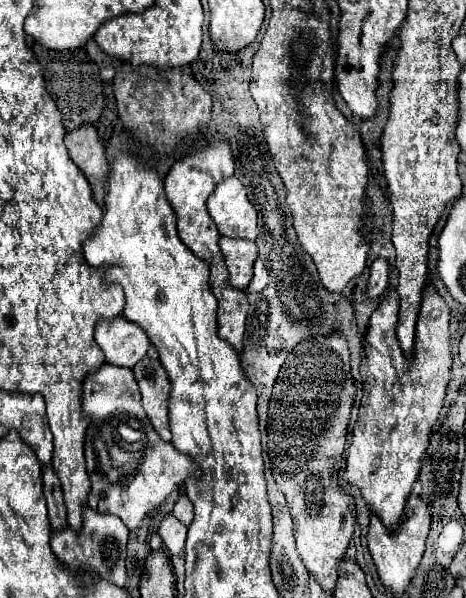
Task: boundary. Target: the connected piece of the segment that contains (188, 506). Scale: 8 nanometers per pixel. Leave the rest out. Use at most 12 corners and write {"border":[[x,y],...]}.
{"border":[[180,495],[174,505],[174,517],[184,525],[192,521],[192,503]]}

